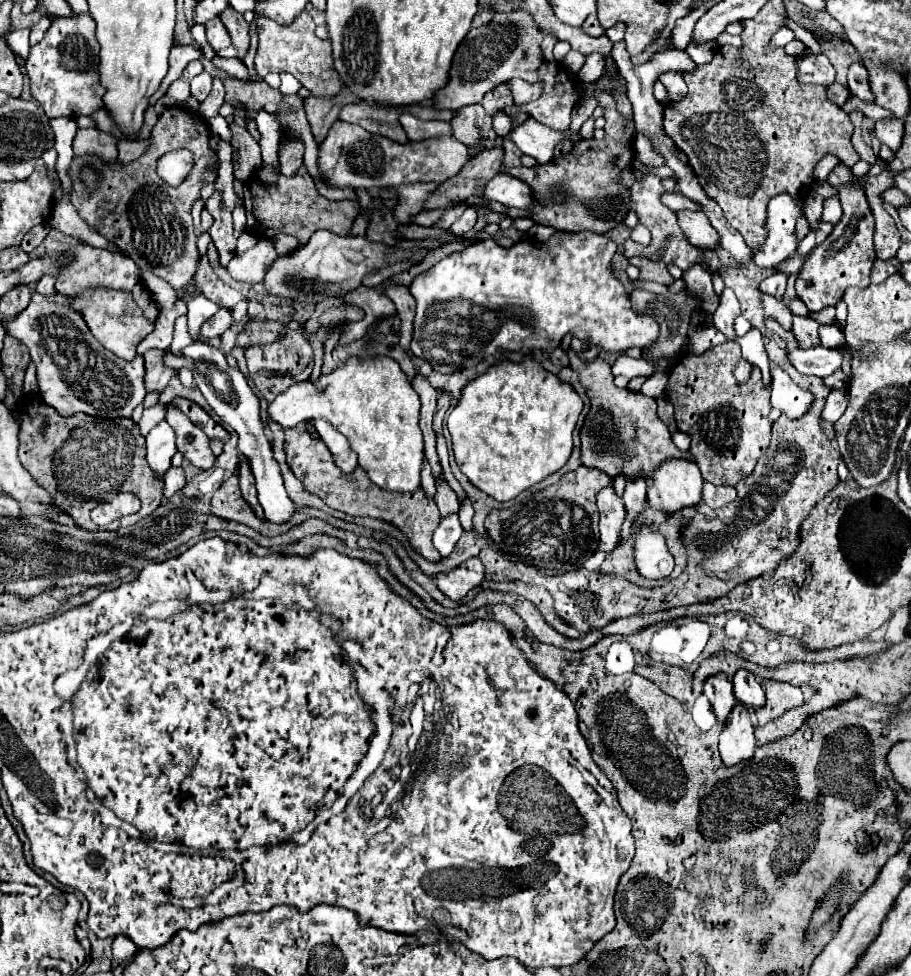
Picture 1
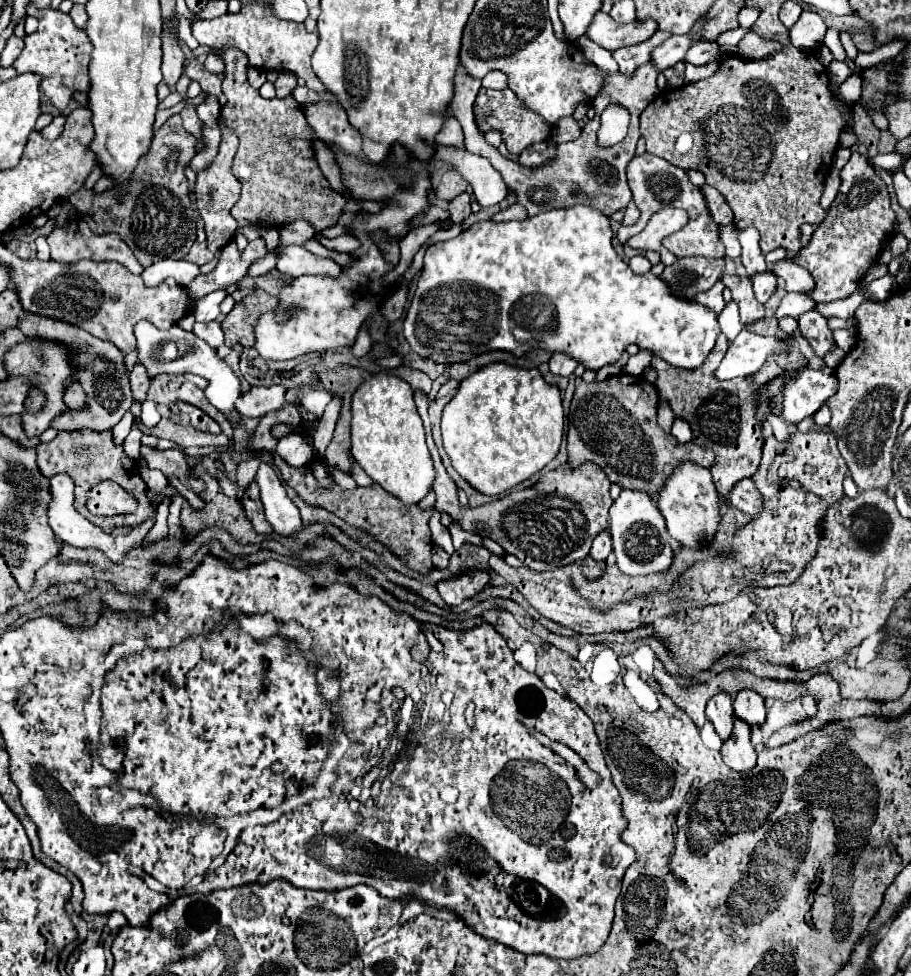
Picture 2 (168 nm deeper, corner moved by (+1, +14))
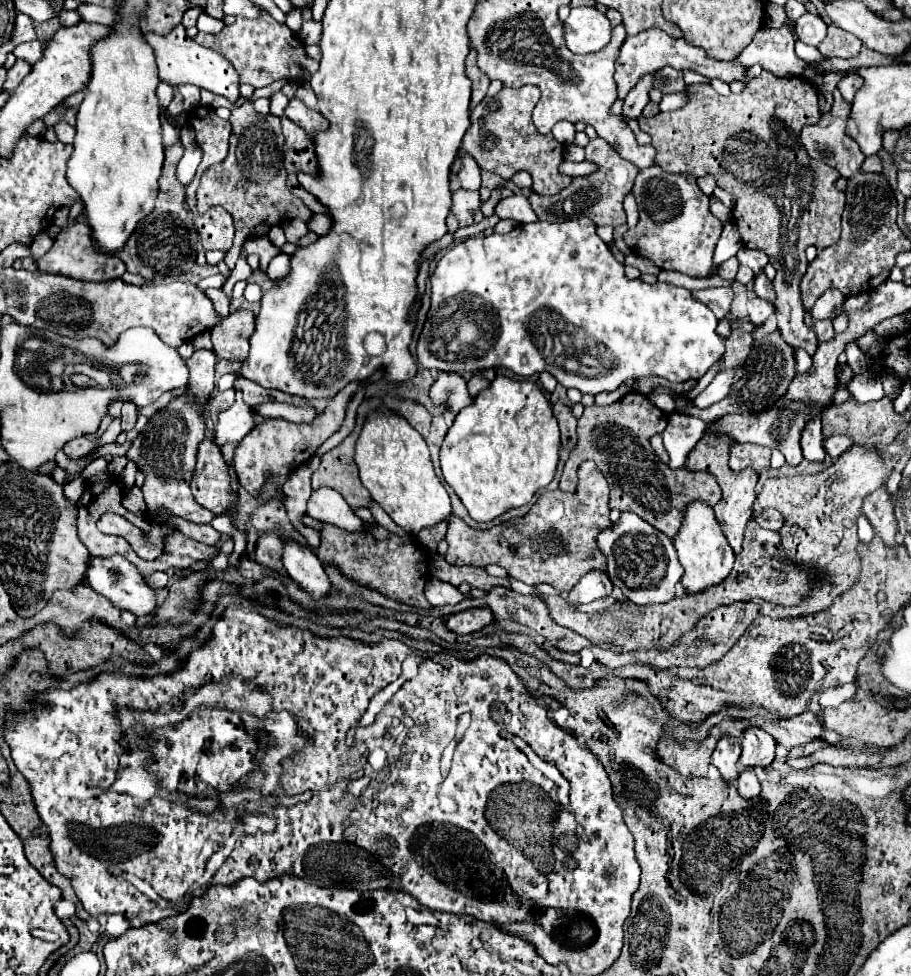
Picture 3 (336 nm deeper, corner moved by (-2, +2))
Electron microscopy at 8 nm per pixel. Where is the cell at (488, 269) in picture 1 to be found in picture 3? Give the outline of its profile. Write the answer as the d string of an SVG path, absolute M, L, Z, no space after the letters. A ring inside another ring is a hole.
M579 218L579 220L569 220L569 222L561 222L561 224L551 224L551 222L535 222L535 224L519 224L517 228L513 228L509 234L491 234L491 236L479 236L479 238L469 238L469 240L463 240L459 244L455 244L453 248L449 248L445 252L445 256L437 262L437 268L431 276L431 308L429 308L429 314L427 314L427 322L425 322L425 328L419 336L419 344L417 344L417 360L427 368L427 370L455 370L455 372L479 372L479 370L487 370L487 368L507 368L519 376L533 376L533 374L541 374L541 372L549 372L551 376L557 378L557 382L563 386L563 388L577 388L581 394L599 394L599 392L613 392L617 390L623 382L627 382L629 378L647 378L647 376L659 376L659 378L665 378L669 382L685 382L685 380L699 380L725 352L725 340L717 336L715 332L717 328L717 318L715 314L701 302L693 300L691 292L685 290L685 288L679 288L679 286L673 286L673 284L667 284L667 282L659 282L659 286L655 284L647 284L647 282L641 282L639 278L637 280L629 280L625 276L625 270L623 270L623 264L619 264L615 260L615 256L611 254L611 250L607 248L607 244L597 236L595 232L595 224L589 220L589 218Z

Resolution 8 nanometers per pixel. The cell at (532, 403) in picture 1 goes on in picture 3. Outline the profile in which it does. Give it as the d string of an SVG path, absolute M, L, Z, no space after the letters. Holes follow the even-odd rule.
M497 376L487 390L477 394L473 406L467 406L457 414L443 440L439 460L445 482L461 498L473 520L489 522L511 508L525 506L537 490L545 488L553 480L559 464L559 426L551 412L551 404L535 382L517 382Z

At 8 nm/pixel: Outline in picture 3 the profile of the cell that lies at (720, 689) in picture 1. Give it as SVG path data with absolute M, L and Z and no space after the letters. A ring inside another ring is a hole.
M737 738L719 740L711 756L711 762L719 770L725 784L733 784L737 780L737 774L741 774L743 768L739 764L739 756L741 756L741 744Z

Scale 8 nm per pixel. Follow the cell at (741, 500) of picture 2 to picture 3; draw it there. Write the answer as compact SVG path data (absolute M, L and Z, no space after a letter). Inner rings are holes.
M763 510L761 516L757 516L755 520L757 520L757 524L761 524L763 528L769 528L769 530L779 530L785 522L783 514L777 510Z

